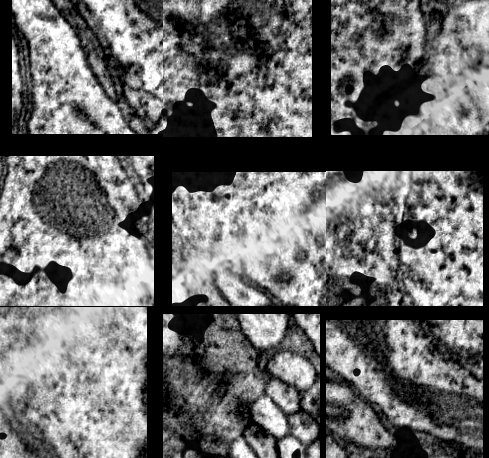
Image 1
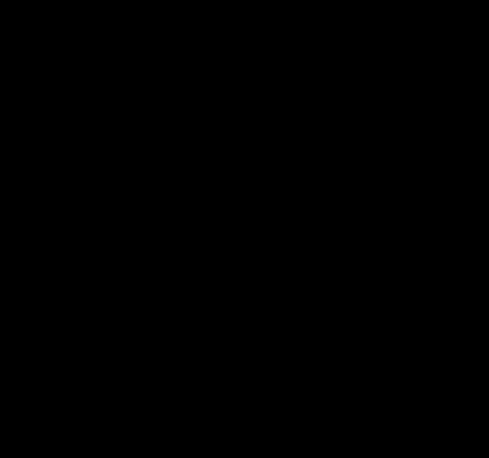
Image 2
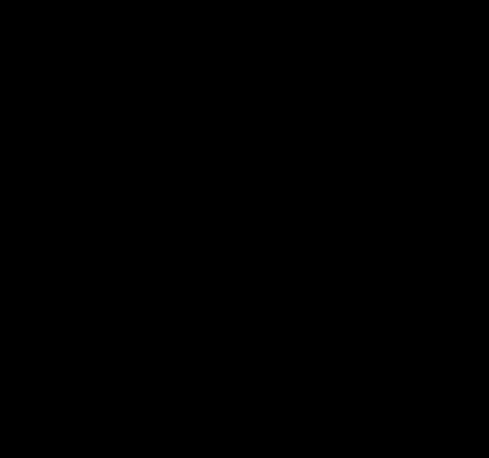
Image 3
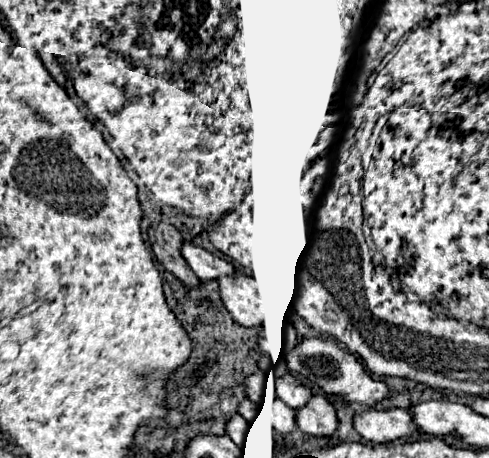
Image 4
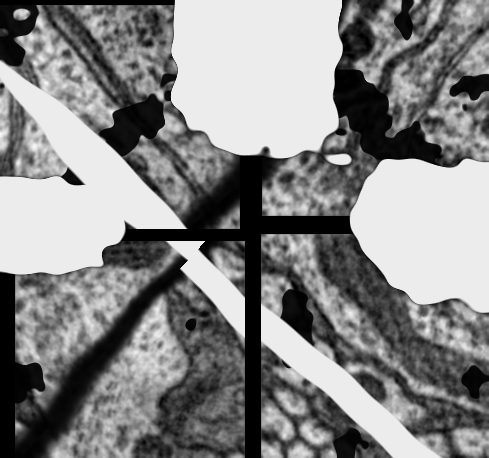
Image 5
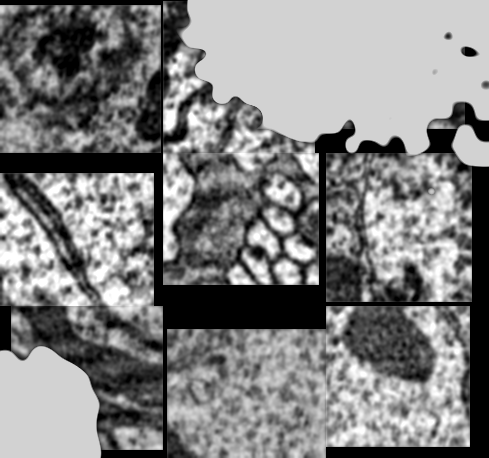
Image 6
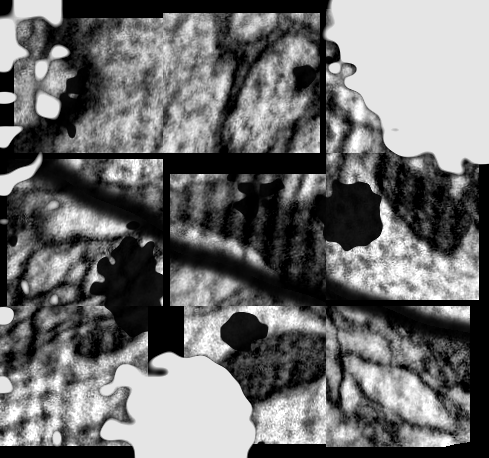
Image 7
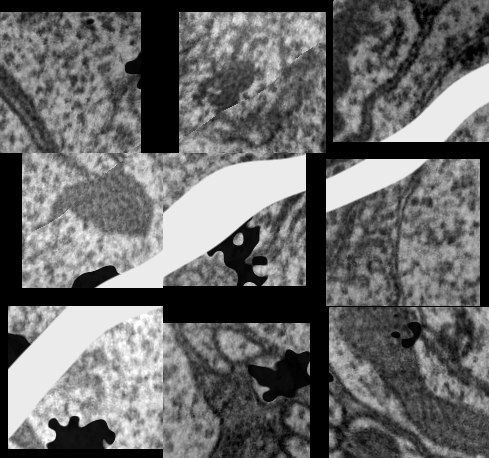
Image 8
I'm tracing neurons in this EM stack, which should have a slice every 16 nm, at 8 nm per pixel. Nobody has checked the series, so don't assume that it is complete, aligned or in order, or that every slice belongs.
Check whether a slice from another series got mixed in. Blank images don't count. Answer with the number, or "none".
7

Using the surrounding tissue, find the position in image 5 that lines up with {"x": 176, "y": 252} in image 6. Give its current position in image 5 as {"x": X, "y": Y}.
{"x": 162, "y": 428}

